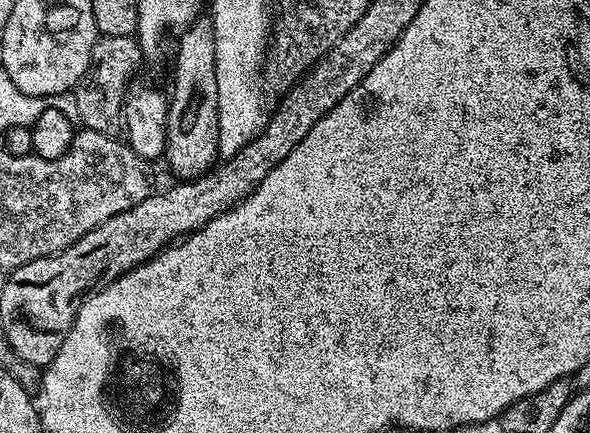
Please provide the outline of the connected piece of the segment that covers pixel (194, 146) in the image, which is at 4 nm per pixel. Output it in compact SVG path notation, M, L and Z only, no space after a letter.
M199 16L181 32L178 54L174 57L174 97L169 98L166 111L166 148L164 162L178 179L195 179L211 172L219 160L217 143L217 87L216 87L216 39L209 16Z

